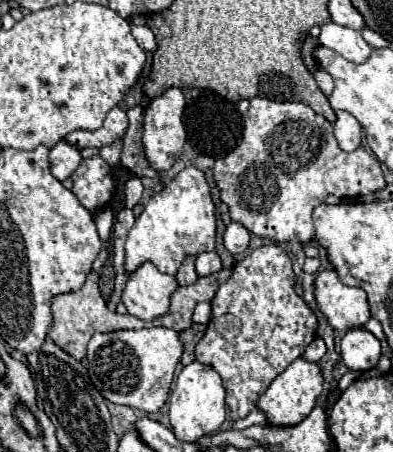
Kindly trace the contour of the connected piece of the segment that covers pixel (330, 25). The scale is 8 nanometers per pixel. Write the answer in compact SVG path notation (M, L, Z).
M327 21L321 25L319 43L323 47L329 47L331 51L343 55L345 59L349 59L353 63L363 63L371 55L371 47L365 43L365 39L361 37L359 31L341 27L333 21Z

